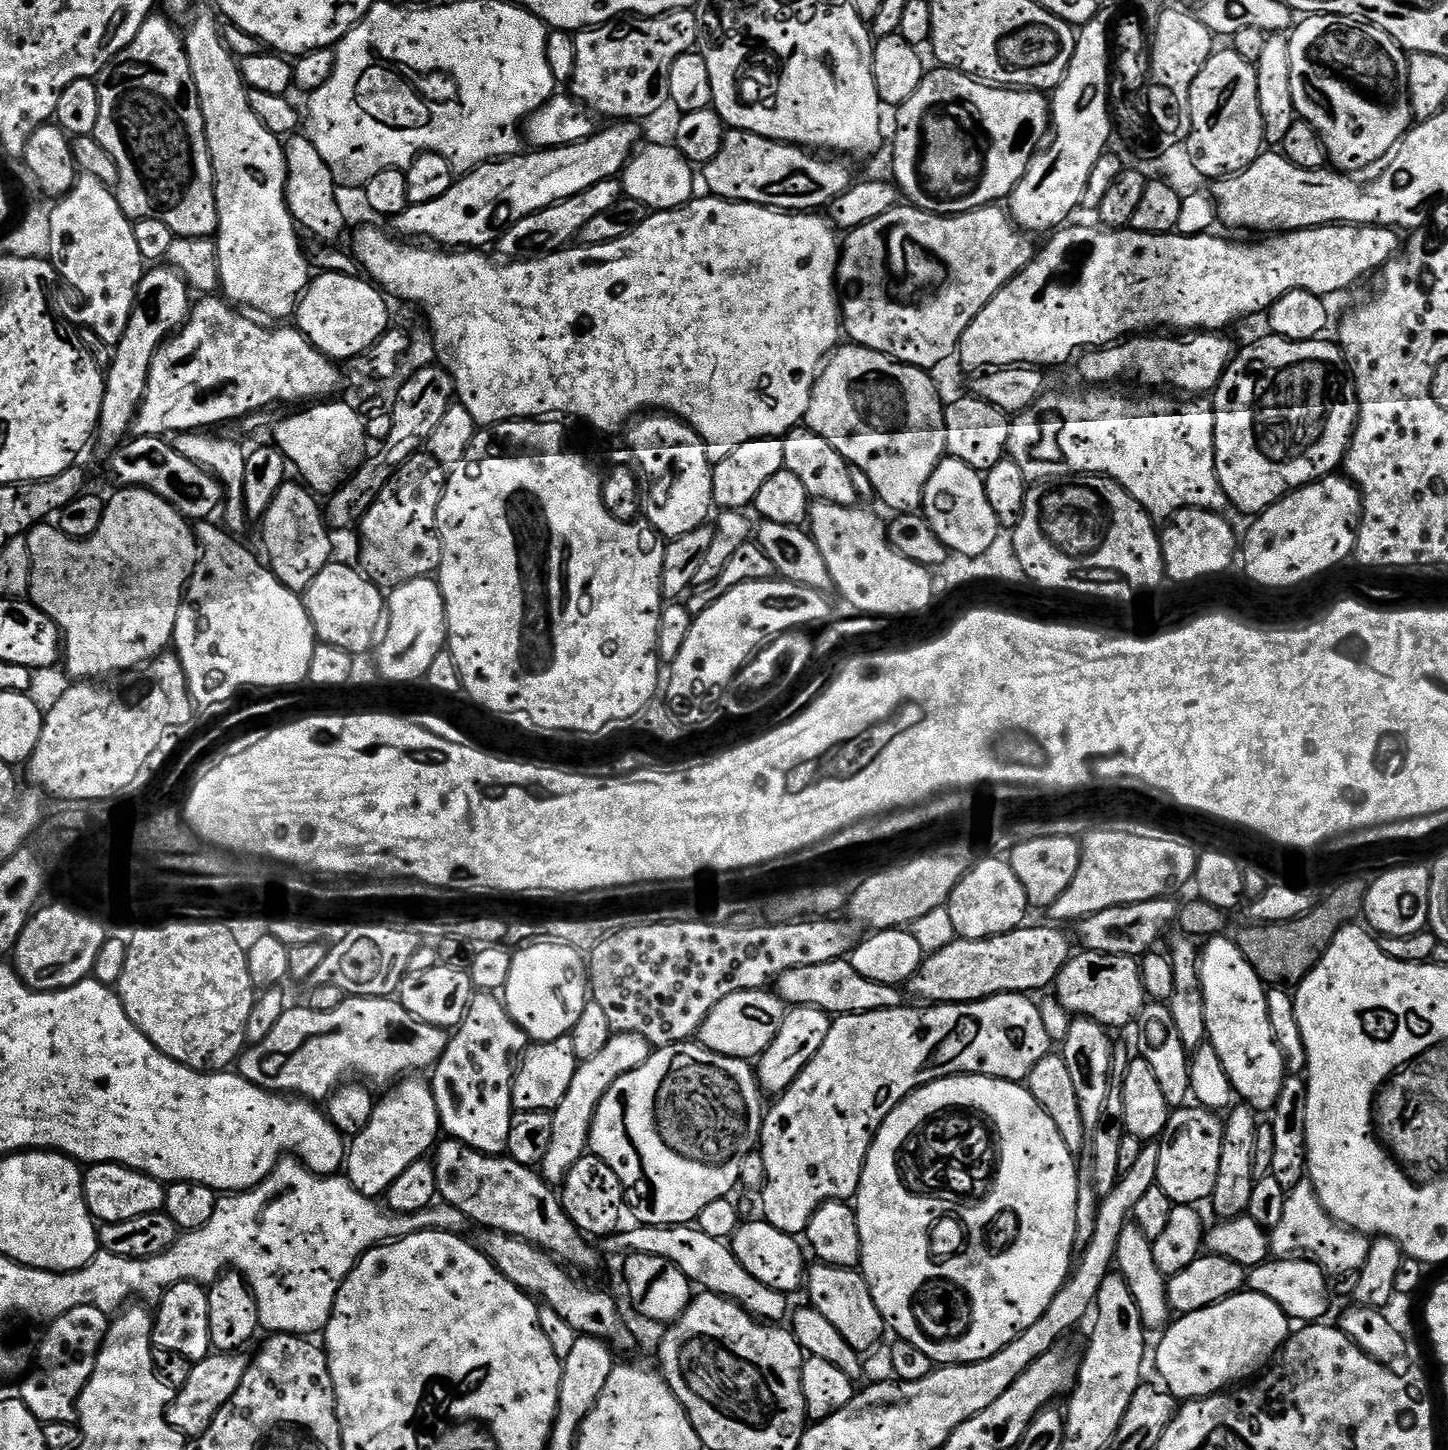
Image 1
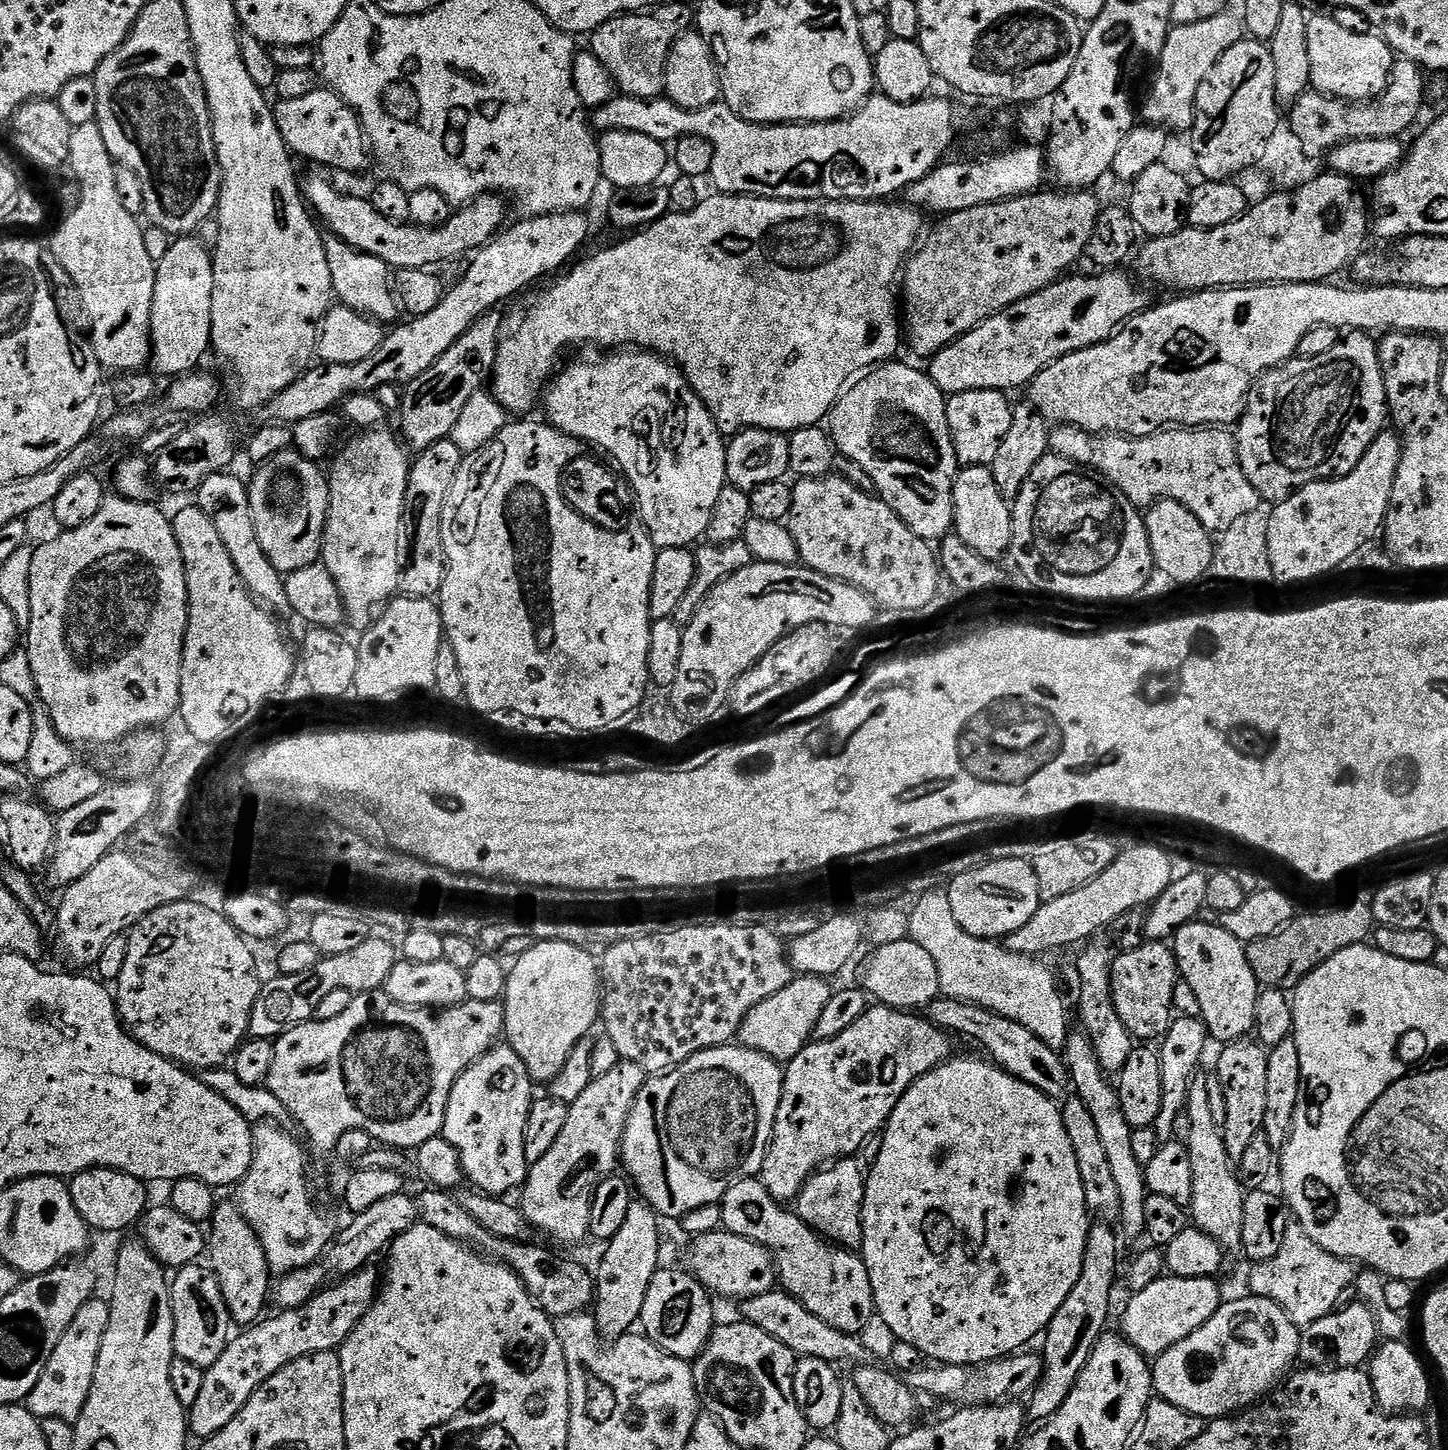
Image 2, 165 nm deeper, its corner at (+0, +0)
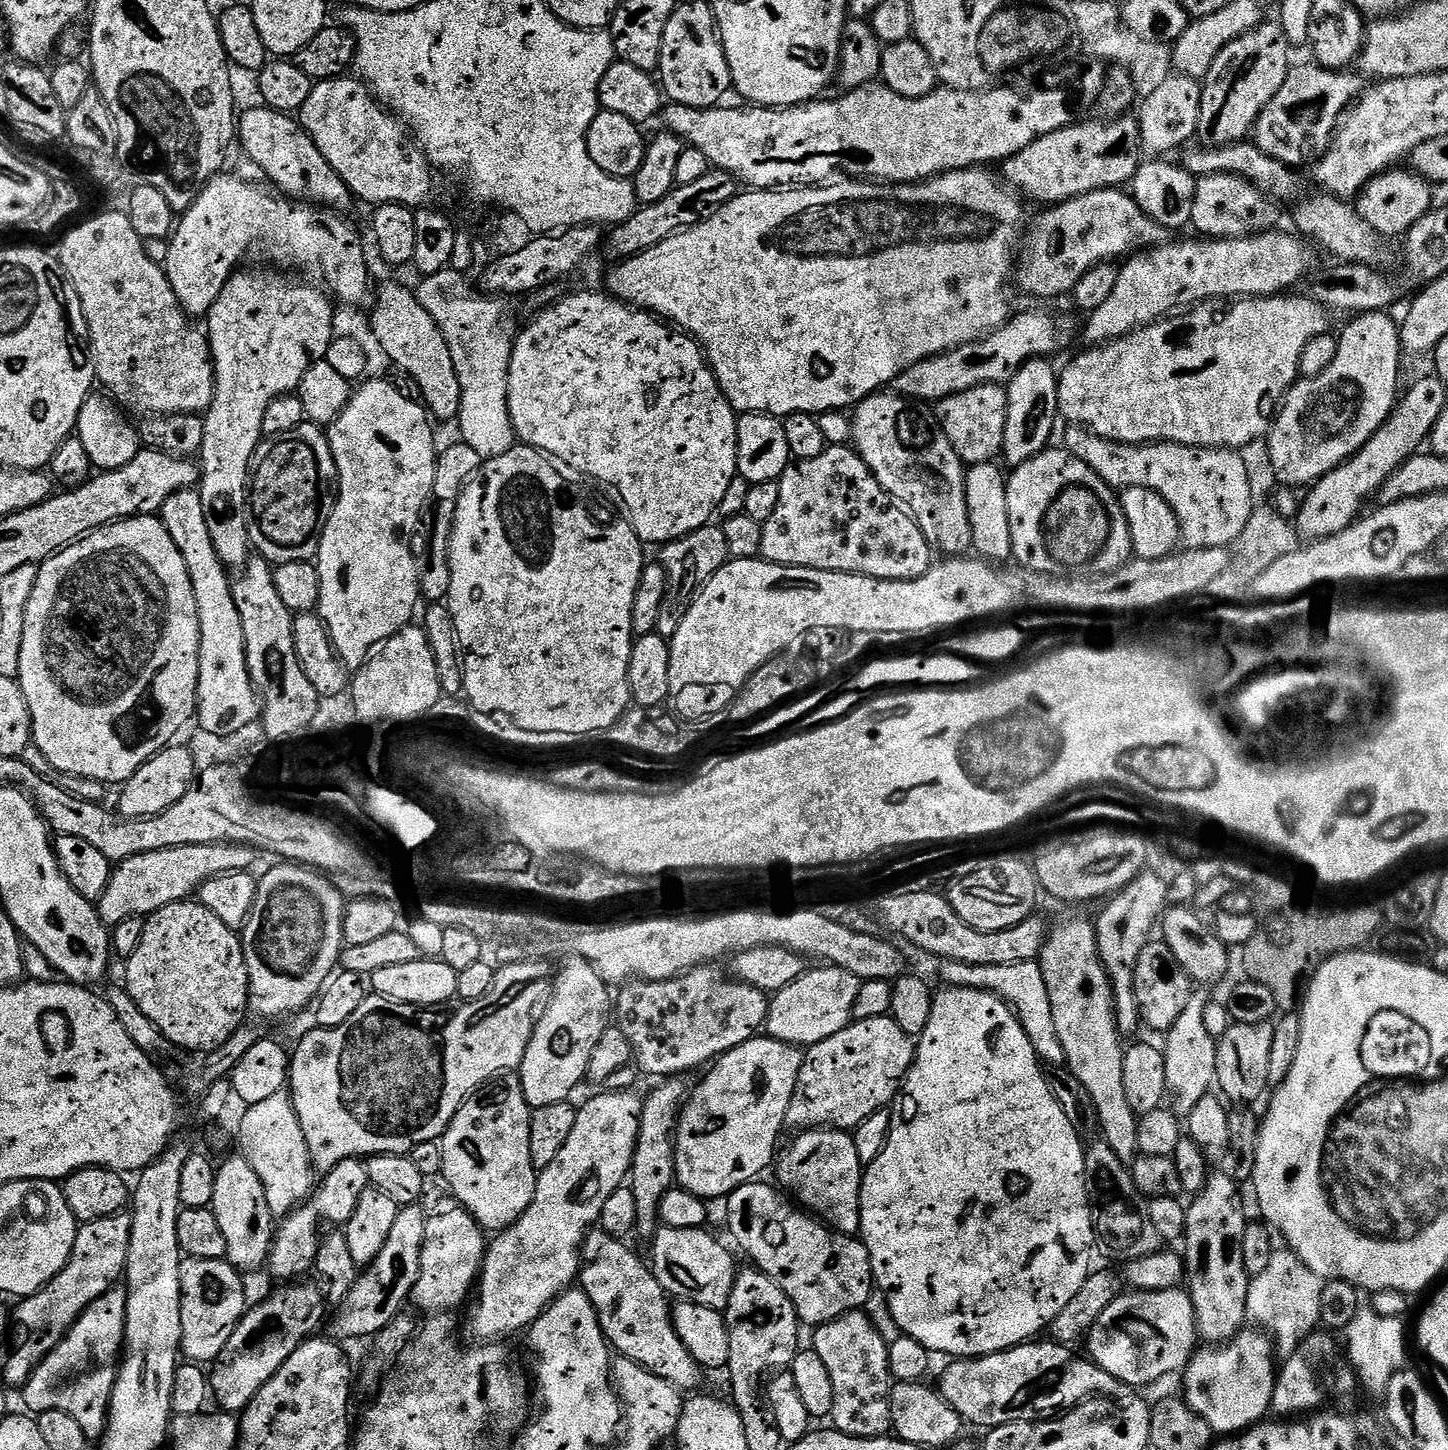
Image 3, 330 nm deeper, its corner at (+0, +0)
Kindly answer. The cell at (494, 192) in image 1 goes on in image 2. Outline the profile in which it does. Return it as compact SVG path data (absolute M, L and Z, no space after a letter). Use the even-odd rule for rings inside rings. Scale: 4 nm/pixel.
M312 176L306 180L306 200L310 205L311 211L322 221L323 227L329 233L338 238L342 238L342 242L346 242L350 246L354 246L360 252L366 254L374 254L374 258L382 258L382 262L388 264L389 269L399 270L401 268L423 268L431 269L432 264L444 264L447 260L452 260L455 256L467 257L469 254L475 253L484 247L489 240L493 239L505 227L504 219L508 216L508 208L504 205L505 197L500 194L485 194L472 200L469 204L463 205L459 210L453 211L445 224L437 228L421 228L420 225L414 223L395 224L386 218L382 218L382 214L378 214L378 210L374 210L371 199L360 196L347 196L344 192L339 192L334 185L328 180L323 180L320 176Z

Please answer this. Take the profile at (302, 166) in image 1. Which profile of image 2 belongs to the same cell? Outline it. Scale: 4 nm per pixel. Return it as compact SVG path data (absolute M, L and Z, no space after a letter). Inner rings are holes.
M331 234L324 236L326 263L330 265L330 282L335 299L343 307L353 308L364 316L371 316L373 320L387 322L395 321L396 315L401 315L402 309L394 291L394 276L388 264L382 258L374 258L374 254L360 252L354 246L342 242L342 238Z

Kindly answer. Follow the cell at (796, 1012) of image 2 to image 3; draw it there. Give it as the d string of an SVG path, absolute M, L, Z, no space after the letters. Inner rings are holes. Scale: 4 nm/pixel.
M835 966L809 967L790 985L771 997L766 1021L767 1035L787 1044L811 1046L848 1027L862 981L850 970Z

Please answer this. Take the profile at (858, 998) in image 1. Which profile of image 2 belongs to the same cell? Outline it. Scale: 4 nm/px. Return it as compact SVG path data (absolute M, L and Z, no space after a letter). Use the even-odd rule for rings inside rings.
M937 998L926 1009L927 1019L931 1020L938 1028L943 1028L949 1034L957 1032L976 1044L985 1048L992 1063L1000 1065L1011 1076L1017 1076L1022 1082L1034 1086L1040 1092L1045 1092L1050 1099L1060 1102L1069 1095L1070 1077L1068 1066L1059 1051L1051 1049L1042 1042L1041 1038L1035 1037L1025 1026L1002 1014L984 1009L980 1005L970 1004L966 1001Z

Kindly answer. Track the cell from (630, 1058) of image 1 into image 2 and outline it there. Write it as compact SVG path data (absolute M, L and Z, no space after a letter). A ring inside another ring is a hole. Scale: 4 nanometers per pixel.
M621 1060L614 1070L595 1077L578 1102L568 1106L566 1126L558 1142L528 1170L522 1195L518 1200L525 1218L532 1227L560 1244L576 1244L589 1239L592 1227L592 1196L596 1187L617 1171L621 1163L621 1144L634 1100L642 1090L646 1074L642 1066Z

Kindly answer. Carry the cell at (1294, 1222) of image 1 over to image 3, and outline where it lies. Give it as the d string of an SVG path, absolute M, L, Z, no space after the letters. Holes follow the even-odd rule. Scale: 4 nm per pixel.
M1291 1250L1273 1251L1270 1266L1262 1274L1251 1277L1246 1294L1247 1319L1271 1335L1281 1357L1293 1356L1304 1339L1320 1324L1322 1290L1326 1281Z

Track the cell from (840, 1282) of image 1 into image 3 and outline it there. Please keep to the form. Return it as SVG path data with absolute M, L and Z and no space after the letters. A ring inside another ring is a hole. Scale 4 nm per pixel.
M764 1182L744 1184L741 1188L734 1189L726 1200L728 1228L732 1231L733 1238L740 1243L741 1250L752 1259L749 1261L787 1294L801 1325L819 1326L848 1312L861 1311L874 1291L870 1254L863 1239L845 1236L844 1233L833 1230L829 1225L813 1218L807 1211L801 1210L775 1187L772 1189L770 1185L760 1183Z

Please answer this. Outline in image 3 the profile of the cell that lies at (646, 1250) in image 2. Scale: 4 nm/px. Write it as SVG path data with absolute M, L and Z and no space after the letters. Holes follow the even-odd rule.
M671 1077L661 1081L648 1096L643 1099L643 1112L640 1115L639 1134L635 1144L635 1154L632 1159L631 1170L629 1172L628 1187L634 1194L634 1202L637 1205L636 1232L650 1238L655 1235L659 1225L659 1210L661 1198L669 1191L675 1183L675 1145L673 1132L679 1117L679 1111L688 1092L688 1086L680 1081L679 1077Z

